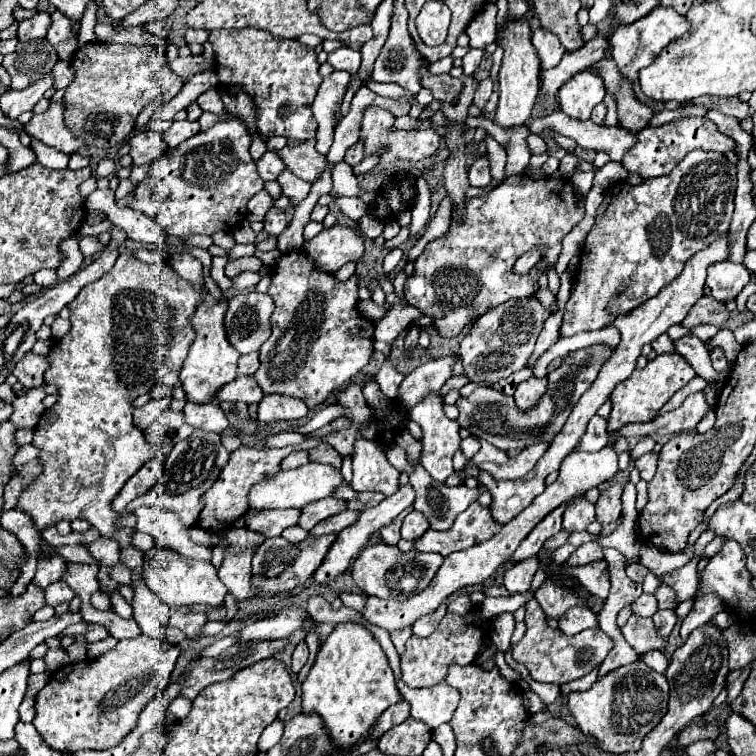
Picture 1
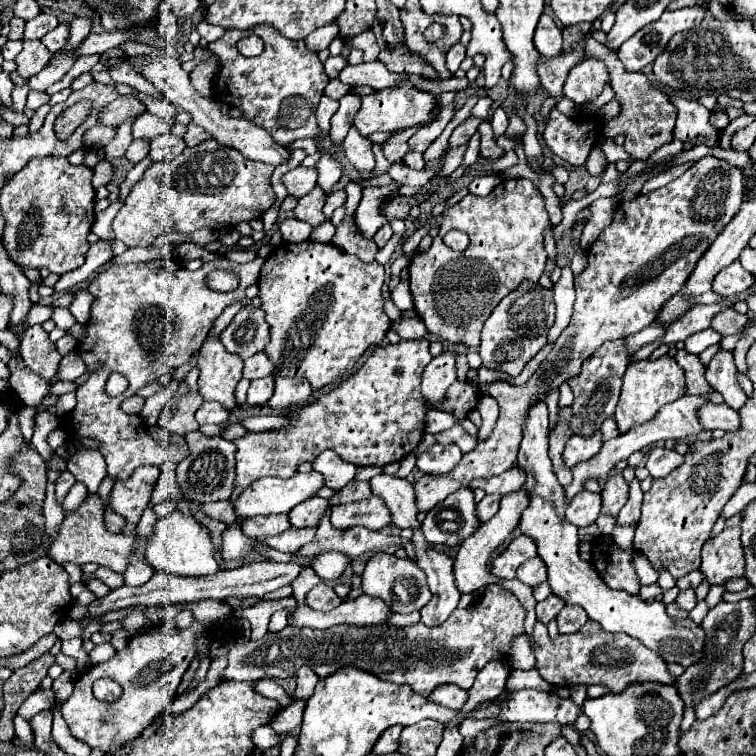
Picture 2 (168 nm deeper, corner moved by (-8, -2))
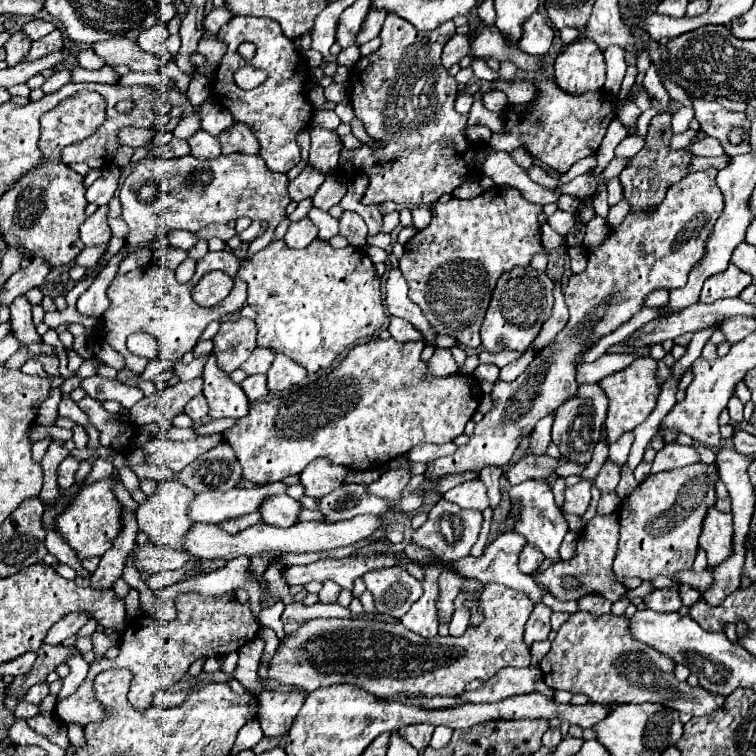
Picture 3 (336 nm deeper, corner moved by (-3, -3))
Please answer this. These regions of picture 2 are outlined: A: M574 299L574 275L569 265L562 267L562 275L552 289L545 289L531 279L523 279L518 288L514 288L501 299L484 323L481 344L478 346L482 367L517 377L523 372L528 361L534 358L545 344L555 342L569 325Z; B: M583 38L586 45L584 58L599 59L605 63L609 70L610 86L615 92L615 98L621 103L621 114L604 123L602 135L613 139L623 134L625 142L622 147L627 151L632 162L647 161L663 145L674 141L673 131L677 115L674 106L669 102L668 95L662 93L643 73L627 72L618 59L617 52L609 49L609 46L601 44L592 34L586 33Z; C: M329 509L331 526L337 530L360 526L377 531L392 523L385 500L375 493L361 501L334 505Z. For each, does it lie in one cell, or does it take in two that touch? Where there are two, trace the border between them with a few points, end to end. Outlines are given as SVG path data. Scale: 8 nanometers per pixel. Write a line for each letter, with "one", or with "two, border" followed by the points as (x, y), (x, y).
A: two, border (552, 289), (555, 318), (546, 331), (546, 343)
B: one
C: one

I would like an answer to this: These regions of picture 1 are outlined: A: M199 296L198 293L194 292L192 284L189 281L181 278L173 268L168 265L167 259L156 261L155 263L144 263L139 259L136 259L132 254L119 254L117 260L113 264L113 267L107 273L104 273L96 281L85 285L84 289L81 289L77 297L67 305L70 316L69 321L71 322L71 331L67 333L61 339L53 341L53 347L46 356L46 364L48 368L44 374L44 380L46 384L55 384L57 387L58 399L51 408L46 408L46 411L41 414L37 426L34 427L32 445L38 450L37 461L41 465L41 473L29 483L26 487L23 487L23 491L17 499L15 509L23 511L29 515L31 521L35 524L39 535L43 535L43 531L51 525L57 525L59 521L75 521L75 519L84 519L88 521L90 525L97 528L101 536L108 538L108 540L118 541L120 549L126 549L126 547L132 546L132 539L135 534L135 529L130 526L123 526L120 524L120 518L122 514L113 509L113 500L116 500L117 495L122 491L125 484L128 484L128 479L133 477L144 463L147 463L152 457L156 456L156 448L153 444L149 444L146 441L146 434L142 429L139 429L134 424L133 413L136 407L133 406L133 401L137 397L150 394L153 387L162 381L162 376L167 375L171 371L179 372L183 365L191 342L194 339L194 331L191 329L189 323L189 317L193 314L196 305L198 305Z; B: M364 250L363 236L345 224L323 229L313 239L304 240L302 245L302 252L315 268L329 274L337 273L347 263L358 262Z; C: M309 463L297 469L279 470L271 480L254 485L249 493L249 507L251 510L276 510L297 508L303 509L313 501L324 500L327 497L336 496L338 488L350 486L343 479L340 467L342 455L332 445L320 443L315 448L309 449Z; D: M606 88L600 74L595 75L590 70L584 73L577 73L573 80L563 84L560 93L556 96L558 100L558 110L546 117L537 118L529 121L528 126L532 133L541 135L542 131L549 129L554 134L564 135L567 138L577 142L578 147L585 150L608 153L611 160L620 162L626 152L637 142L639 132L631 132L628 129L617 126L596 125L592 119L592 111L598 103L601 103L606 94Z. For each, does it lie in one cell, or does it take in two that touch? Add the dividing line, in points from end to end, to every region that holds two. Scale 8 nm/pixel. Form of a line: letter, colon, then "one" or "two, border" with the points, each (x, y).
A: one
B: one
C: two, border (309, 460), (332, 464), (339, 468)
D: two, border (558, 109), (576, 120), (589, 120)

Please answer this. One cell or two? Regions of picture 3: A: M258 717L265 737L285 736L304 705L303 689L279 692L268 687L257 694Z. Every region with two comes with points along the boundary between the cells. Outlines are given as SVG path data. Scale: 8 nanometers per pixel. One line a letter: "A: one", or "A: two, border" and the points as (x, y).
A: one

